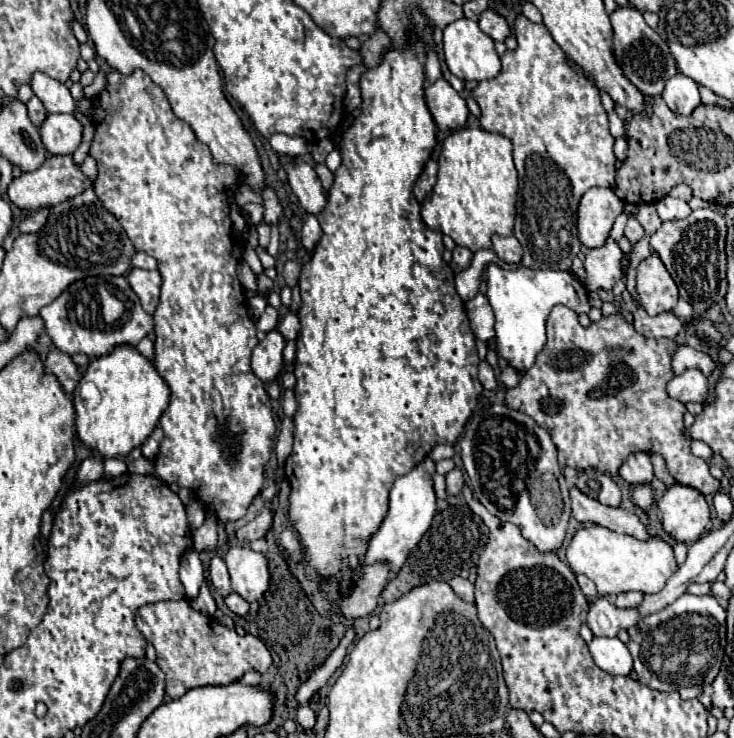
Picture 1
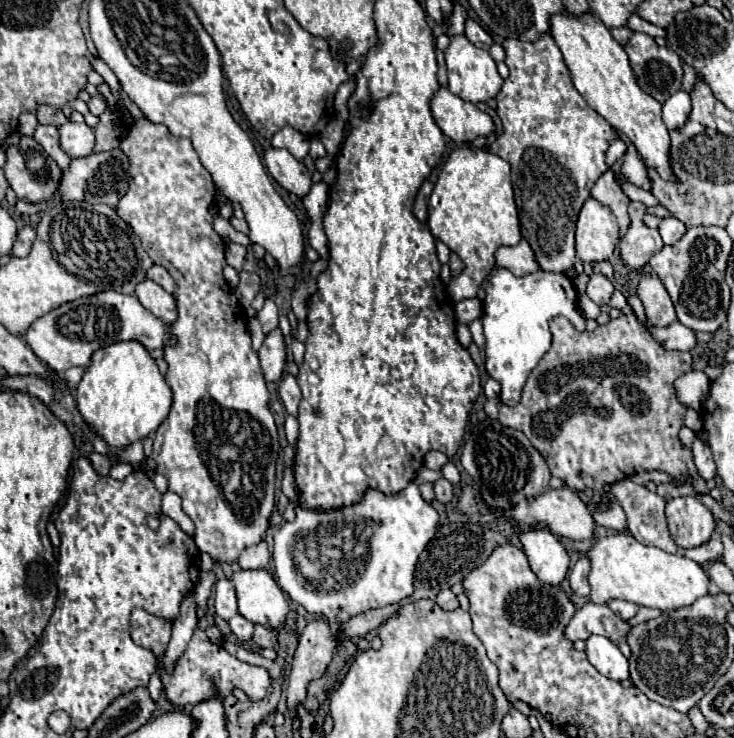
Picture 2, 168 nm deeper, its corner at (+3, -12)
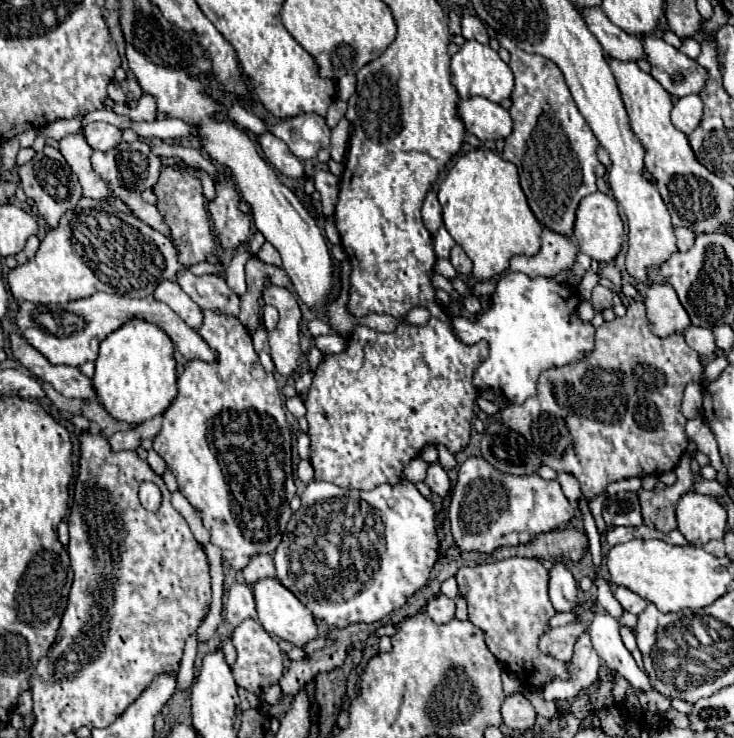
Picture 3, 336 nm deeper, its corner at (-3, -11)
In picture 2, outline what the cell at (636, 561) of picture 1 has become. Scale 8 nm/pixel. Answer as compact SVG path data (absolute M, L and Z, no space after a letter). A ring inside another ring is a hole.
M610 534L600 538L586 554L592 560L590 602L594 604L606 604L612 598L622 598L638 606L678 610L708 594L710 578L698 562L682 554L670 554L656 546L640 544L634 536L628 534Z

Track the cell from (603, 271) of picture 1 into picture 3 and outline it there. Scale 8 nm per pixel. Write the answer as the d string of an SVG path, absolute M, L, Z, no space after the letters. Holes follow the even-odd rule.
M596 285L596 287L592 289L592 303L594 303L594 307L600 309L600 311L612 307L612 291L606 289L606 287L602 287L602 285Z

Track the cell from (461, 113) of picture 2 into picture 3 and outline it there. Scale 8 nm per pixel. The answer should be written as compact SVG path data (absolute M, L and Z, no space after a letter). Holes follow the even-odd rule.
M484 97L462 99L456 105L456 111L466 127L466 133L476 135L480 141L506 139L512 133L512 119L508 111Z

